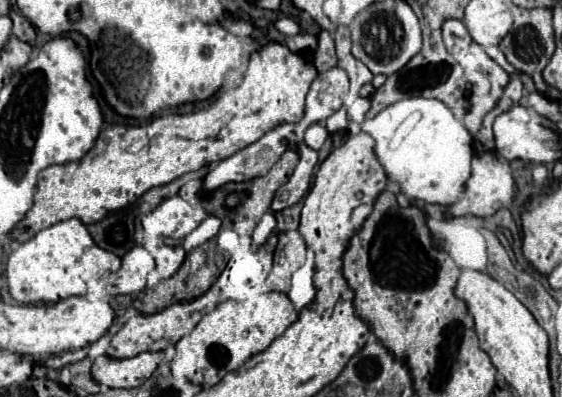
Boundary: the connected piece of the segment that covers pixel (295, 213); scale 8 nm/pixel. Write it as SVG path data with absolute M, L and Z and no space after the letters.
M297 203L297 205L289 207L289 209L273 213L275 219L277 219L277 227L273 229L273 233L283 233L283 231L289 231L289 229L297 229L299 213L301 213L301 203Z

